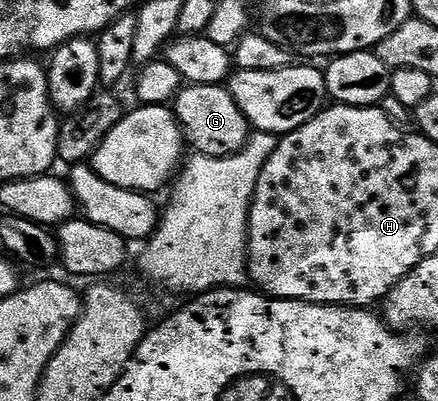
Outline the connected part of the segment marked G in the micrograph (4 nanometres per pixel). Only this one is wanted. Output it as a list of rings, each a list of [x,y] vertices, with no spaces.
[[[185,86],[174,100],[174,114],[180,123],[184,142],[193,152],[217,159],[238,153],[248,144],[250,134],[248,118],[244,116],[242,109],[238,109],[227,86]]]

